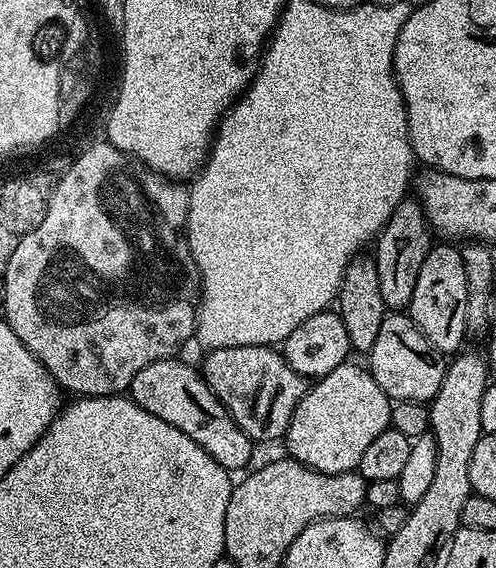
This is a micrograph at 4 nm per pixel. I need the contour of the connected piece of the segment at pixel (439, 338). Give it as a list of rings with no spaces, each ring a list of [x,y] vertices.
[[[455,245],[447,246],[451,247],[432,246],[425,257],[421,273],[417,273],[417,285],[413,285],[409,314],[421,329],[421,333],[425,333],[425,337],[437,350],[441,353],[455,353],[464,346],[463,339],[467,335],[465,305],[469,289],[465,289],[465,261],[462,250]]]

